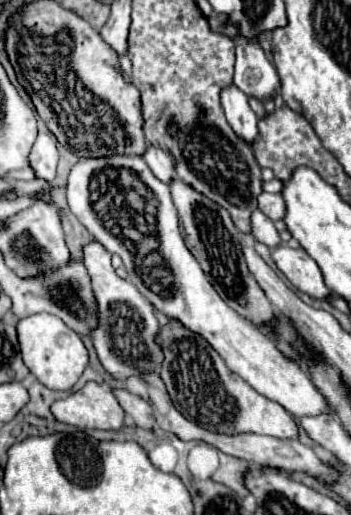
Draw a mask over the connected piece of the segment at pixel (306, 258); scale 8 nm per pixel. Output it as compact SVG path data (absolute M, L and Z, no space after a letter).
M279 244L273 248L271 258L297 290L309 294L311 298L329 296L329 288L323 282L323 274L317 262L303 248L293 250L287 244Z

